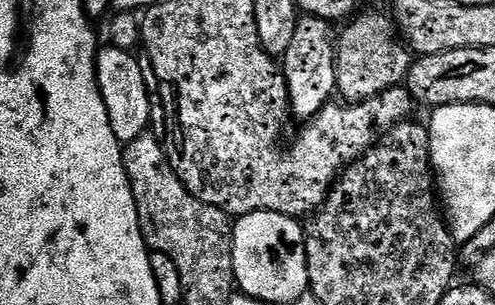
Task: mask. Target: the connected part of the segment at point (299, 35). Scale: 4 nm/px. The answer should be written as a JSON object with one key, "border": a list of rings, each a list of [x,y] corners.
{"border":[[[301,16],[297,23],[297,31],[288,50],[282,56],[284,80],[291,97],[291,108],[297,113],[315,110],[317,101],[329,100],[332,93],[337,92],[336,76],[338,74],[338,45],[328,45],[328,35],[333,26],[321,17]]]}

